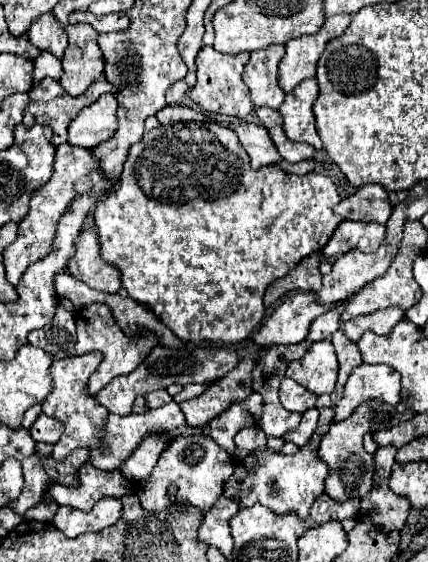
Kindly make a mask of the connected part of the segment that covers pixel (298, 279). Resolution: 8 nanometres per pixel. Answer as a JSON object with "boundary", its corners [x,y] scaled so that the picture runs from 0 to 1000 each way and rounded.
{"boundary":[[[734,450],[710,457],[710,464],[701,464],[701,472],[692,472],[692,479],[659,493],[654,500],[640,500],[621,525],[617,525],[617,543],[631,546],[645,532],[654,532],[659,525],[678,521],[678,518],[738,518],[748,514],[748,500],[752,500],[752,486],[743,479],[752,464],[752,450]]]}

